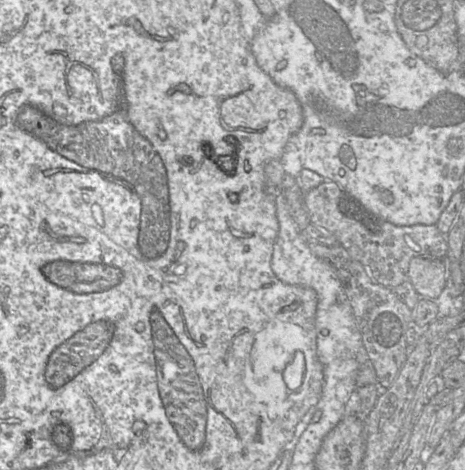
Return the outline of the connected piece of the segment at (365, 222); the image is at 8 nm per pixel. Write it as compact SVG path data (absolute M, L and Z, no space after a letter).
M325 181L304 196L304 202L310 217L310 224L331 232L355 260L360 262L377 283L383 286L398 286L409 281L408 269L412 258L424 257L445 259L448 252L446 234L441 233L436 225L397 226L369 212L357 199L348 194L339 185Z

